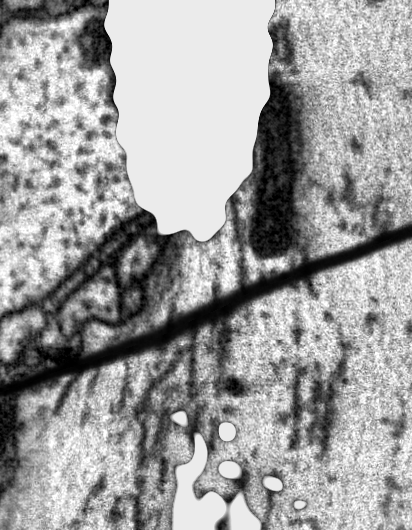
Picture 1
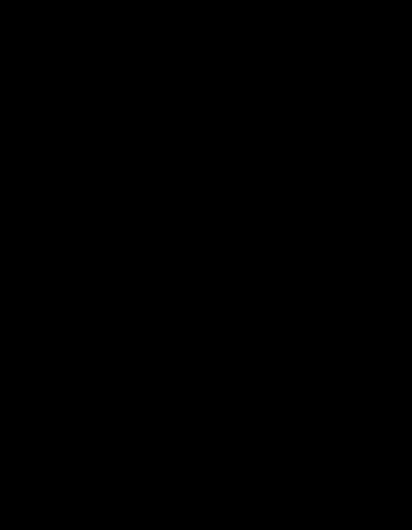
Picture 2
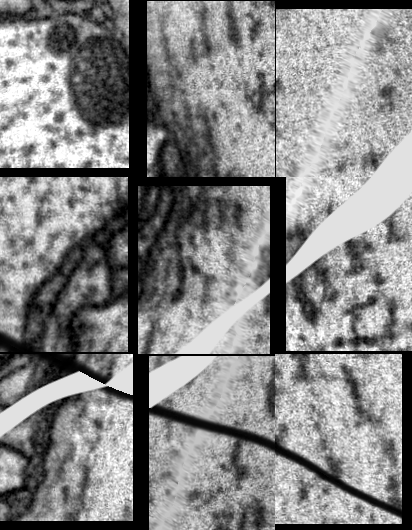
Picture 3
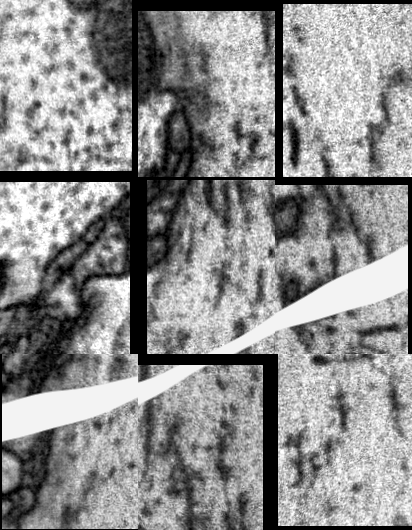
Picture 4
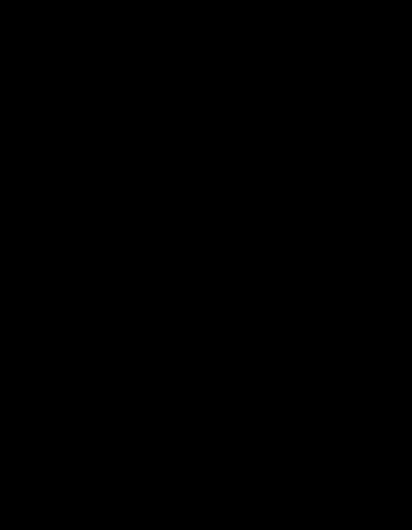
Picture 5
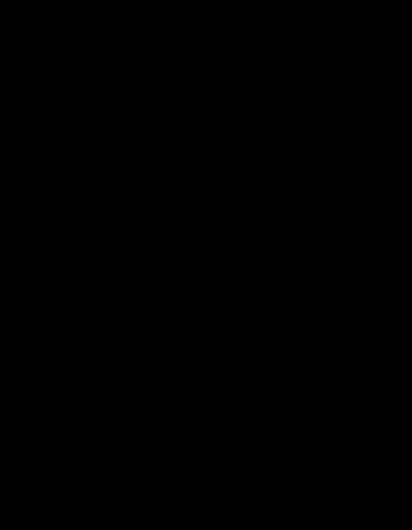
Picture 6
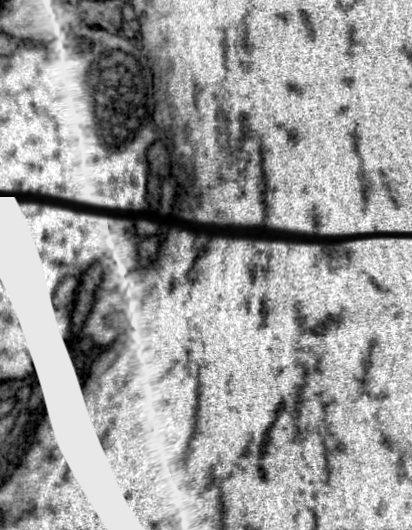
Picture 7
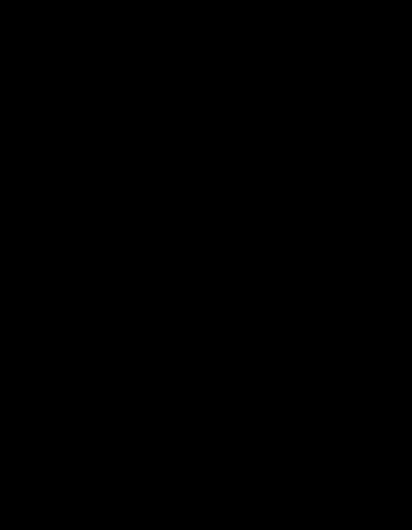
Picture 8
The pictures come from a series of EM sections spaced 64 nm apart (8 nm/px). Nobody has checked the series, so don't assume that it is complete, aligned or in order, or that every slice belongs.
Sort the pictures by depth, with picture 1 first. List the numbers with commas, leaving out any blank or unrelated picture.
1, 4, 3, 7

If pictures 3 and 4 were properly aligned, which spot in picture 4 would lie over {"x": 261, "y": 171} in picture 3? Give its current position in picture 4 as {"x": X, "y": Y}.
{"x": 262, "y": 136}

